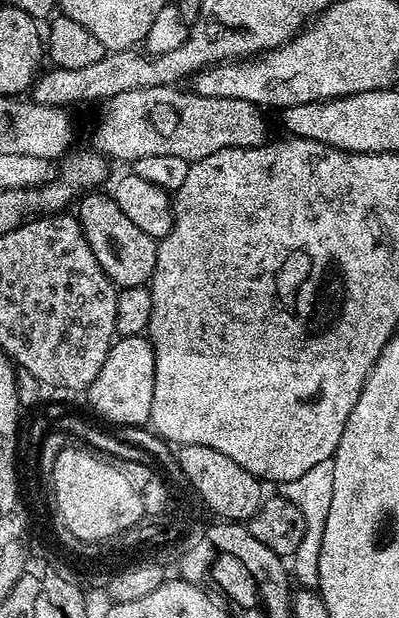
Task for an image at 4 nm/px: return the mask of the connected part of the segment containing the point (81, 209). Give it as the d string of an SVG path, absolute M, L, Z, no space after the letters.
M101 193L86 194L75 207L75 214L87 237L87 245L91 245L91 253L95 253L95 261L99 261L103 273L107 273L107 277L119 289L146 286L153 277L158 240L135 226L123 209L115 205L112 194L97 194Z

